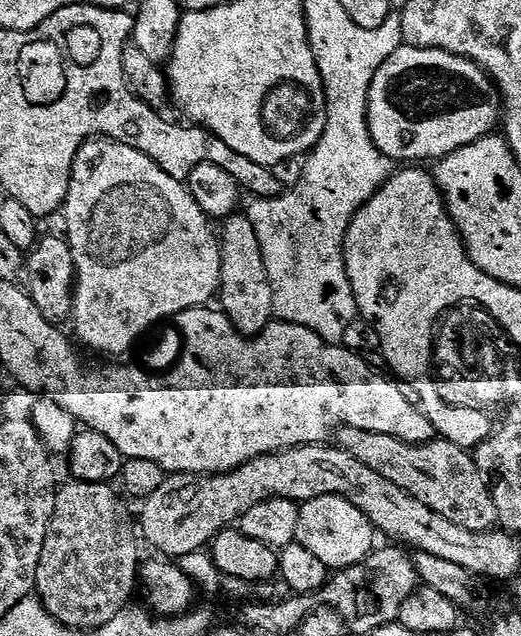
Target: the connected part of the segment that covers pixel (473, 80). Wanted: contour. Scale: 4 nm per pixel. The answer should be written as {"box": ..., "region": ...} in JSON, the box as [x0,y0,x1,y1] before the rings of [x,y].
{"box":[369,45,503,161],"region":[[[402,45],[399,49],[395,49],[395,53],[391,53],[391,57],[387,57],[387,61],[383,61],[383,65],[375,73],[375,81],[371,81],[371,89],[369,90],[369,128],[371,129],[371,137],[375,141],[377,148],[387,158],[394,161],[400,161],[400,159],[430,159],[430,161],[442,159],[444,155],[455,153],[455,149],[459,149],[463,145],[471,145],[475,141],[482,139],[484,135],[494,134],[498,130],[502,119],[503,100],[501,92],[497,90],[497,84],[493,82],[492,75],[487,74],[480,65],[473,62],[472,59],[466,59],[463,55],[447,53],[439,49],[423,49],[422,47]]]}

